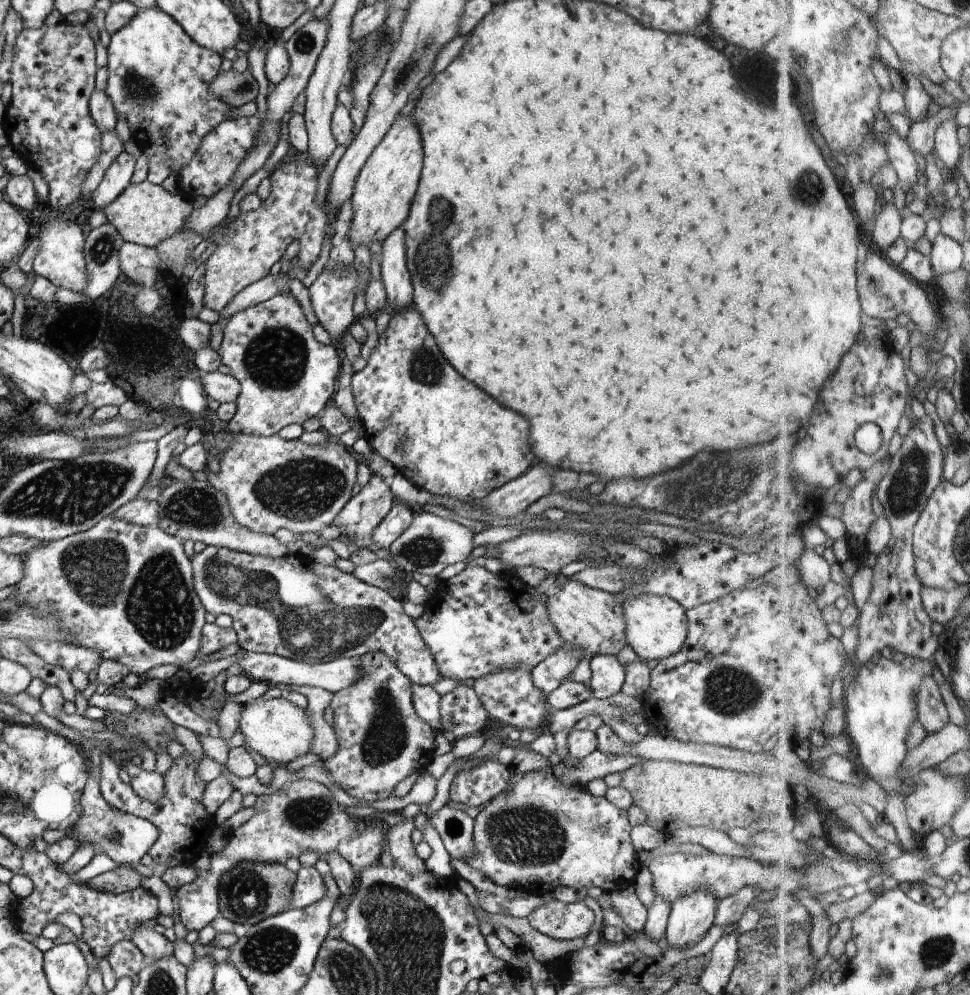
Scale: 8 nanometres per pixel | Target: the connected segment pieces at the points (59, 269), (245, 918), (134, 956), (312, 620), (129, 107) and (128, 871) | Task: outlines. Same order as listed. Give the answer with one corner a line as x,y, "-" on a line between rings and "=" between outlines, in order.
53,212
46,218
42,218
42,226
40,233
36,237
40,239
38,243
37,255
33,262
33,270
37,276
48,278
53,282
57,288
68,288
72,292
83,292
88,284
87,262
85,259
85,252
83,251
85,245
85,235
76,223
69,220
62,220
60,214
=
240,861
232,871
220,877
218,887
219,912
223,917
245,926
258,924
261,920
289,911
293,886
297,874
282,863
255,863
=
131,940
117,942
106,959
118,979
122,976
136,978
147,962
142,951
=
208,545
207,548
200,552
200,554
194,554
192,556
192,568
194,585
196,588
197,596
200,598
201,604
206,613
212,614
214,617
218,617
221,614
230,615
233,620
233,632
236,632
238,636
238,643
240,649
249,651
250,653
265,653
268,655
279,655
286,659
292,659
294,661
310,661
310,662
326,662
337,660
338,657
353,658
360,657
366,652
384,652
385,656
390,656
396,666
413,682
421,685
433,685
440,679
444,678
440,669
436,666
434,658
432,658
432,652
430,652
420,636
420,632
416,630
416,624
413,619
406,614
403,610
403,603
399,599
396,599
384,590
380,588
364,584
360,582
358,578
354,578
351,574
341,572
335,566
324,566
315,562
310,556
305,554
302,556
290,556
284,558
269,558
266,556
254,556
252,554
237,552
236,550
229,550
225,547
214,547
=
158,7
140,8
132,20
121,30
118,30
108,46
108,85
106,94
112,98
114,109
118,118
124,118
132,134
131,138
138,143
142,153
150,160
150,170
147,181
154,185
161,185
170,172
180,171
186,166
198,146
200,140
217,129
218,124
228,119
228,104
220,102
216,96
212,96
208,86
221,72
223,56
199,46
182,29
172,16
165,14
=
115,864
110,871
92,878
88,884
97,891
126,892
140,887
145,877
135,867

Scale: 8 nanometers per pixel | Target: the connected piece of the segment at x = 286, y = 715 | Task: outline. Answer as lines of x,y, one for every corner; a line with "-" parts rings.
287,699
262,700
244,704
239,729
244,733
245,744
253,748
268,763
277,769
285,767
295,758
300,758
310,752
314,728
306,714
306,708
301,708

